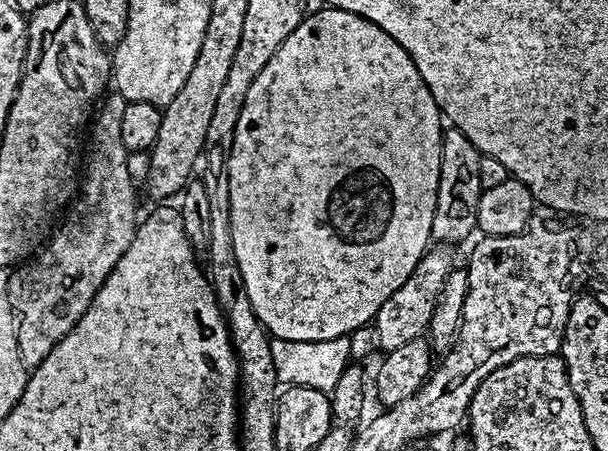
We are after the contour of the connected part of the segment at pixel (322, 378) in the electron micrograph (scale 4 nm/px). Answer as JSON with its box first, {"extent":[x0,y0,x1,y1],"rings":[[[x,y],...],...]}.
{"extent":[270,328,371,394],"rings":[[[362,328],[343,338],[335,340],[283,340],[270,337],[271,361],[275,364],[275,376],[282,387],[298,386],[299,388],[315,388],[319,392],[329,394],[335,388],[339,376],[351,365],[349,358],[365,360],[371,348],[371,334]]]}

